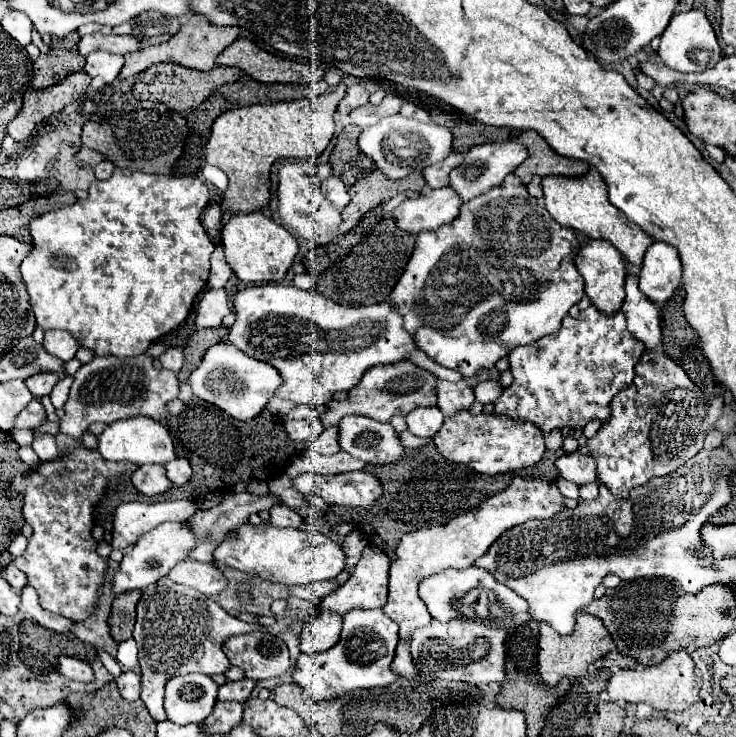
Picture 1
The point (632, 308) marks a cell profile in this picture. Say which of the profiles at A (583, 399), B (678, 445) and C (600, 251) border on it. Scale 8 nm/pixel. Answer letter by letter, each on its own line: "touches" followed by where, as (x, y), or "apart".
A: touches (630, 331)
B: touches (652, 349)
C: touches (624, 292)

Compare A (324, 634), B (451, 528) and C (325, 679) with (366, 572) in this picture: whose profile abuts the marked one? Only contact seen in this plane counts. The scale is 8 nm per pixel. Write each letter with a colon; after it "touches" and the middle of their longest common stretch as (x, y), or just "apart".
A: touches (331, 611)
B: touches (388, 583)
C: touches (362, 608)

